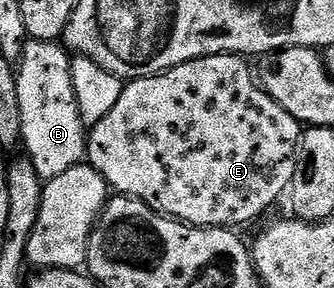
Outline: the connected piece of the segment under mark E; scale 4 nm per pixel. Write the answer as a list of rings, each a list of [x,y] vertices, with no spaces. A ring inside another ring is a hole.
[[[212,54],[196,58],[190,62],[179,64],[162,74],[153,74],[149,78],[134,78],[125,82],[119,101],[103,120],[96,122],[87,134],[87,162],[101,173],[107,180],[110,191],[126,198],[138,198],[146,202],[155,212],[164,214],[166,218],[176,218],[190,228],[198,226],[224,226],[226,228],[242,228],[248,222],[256,220],[260,214],[265,214],[277,201],[286,197],[291,180],[295,176],[297,163],[297,141],[303,133],[302,123],[291,116],[291,112],[279,108],[271,96],[261,87],[257,80],[254,67],[248,66],[246,59],[240,54]]]

